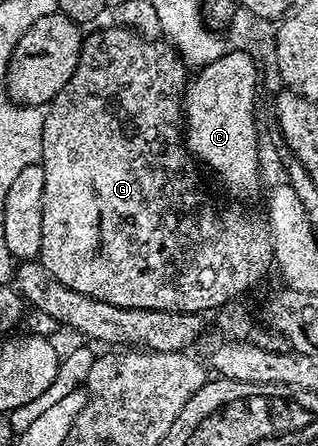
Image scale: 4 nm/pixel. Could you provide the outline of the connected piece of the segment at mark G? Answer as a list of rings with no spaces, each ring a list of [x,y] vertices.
[[[110,25],[104,31],[99,31],[96,35],[88,34],[83,45],[83,54],[79,57],[79,64],[73,73],[73,77],[69,77],[69,81],[65,85],[65,89],[61,89],[61,93],[57,93],[57,97],[51,100],[47,114],[43,116],[43,158],[41,160],[45,169],[45,197],[43,198],[43,212],[41,213],[41,253],[38,262],[43,264],[45,270],[53,277],[57,277],[57,281],[61,281],[61,285],[65,285],[69,289],[77,289],[77,293],[85,293],[94,299],[100,299],[106,303],[112,303],[118,307],[128,307],[129,309],[153,309],[154,311],[184,311],[185,313],[208,313],[214,312],[216,309],[225,306],[227,303],[236,302],[250,287],[255,287],[267,275],[267,270],[272,270],[275,261],[275,246],[271,243],[271,233],[266,222],[263,223],[255,215],[250,215],[243,207],[214,207],[209,200],[203,196],[203,191],[199,188],[199,171],[196,160],[190,151],[187,150],[185,142],[185,96],[187,94],[187,84],[189,82],[188,64],[184,58],[175,50],[167,41],[160,39],[147,39],[138,32],[128,27]]]

